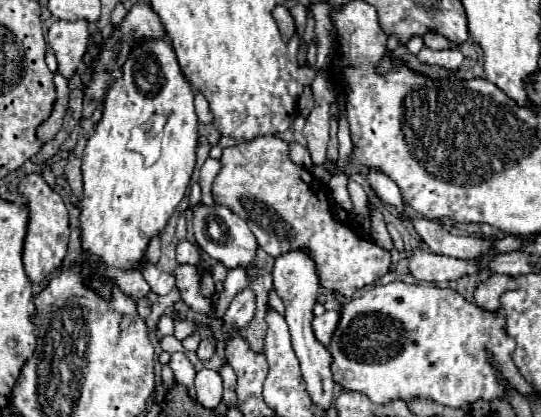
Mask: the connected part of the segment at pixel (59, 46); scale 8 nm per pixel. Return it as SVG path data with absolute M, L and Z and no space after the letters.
M57 19L47 31L47 43L59 61L59 73L71 81L83 55L87 53L91 25L87 21Z

